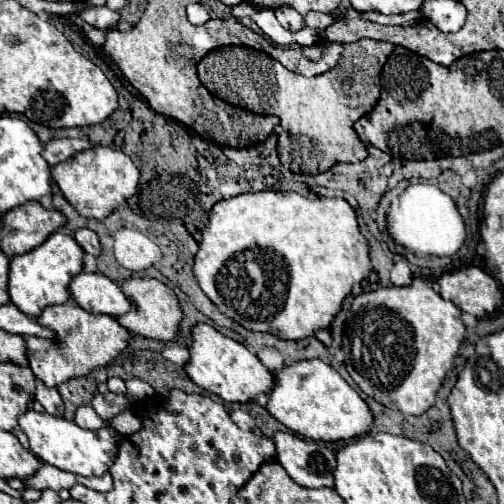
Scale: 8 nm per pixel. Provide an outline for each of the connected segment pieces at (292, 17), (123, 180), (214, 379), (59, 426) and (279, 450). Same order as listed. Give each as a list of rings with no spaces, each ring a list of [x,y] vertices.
[[[278,8],[276,18],[290,32],[298,32],[304,26],[304,18],[294,8]]]
[[[92,146],[86,152],[80,152],[52,168],[52,178],[60,186],[64,198],[76,208],[78,214],[86,218],[102,220],[106,218],[118,204],[126,202],[138,188],[140,172],[134,162],[120,150],[112,150],[106,146]]]
[[[200,322],[192,328],[192,344],[188,346],[188,350],[190,350],[190,360],[186,362],[184,372],[190,376],[190,380],[194,380],[194,384],[220,396],[224,402],[244,404],[248,400],[254,400],[254,396],[258,394],[266,394],[274,384],[270,370],[262,366],[256,354],[252,354],[240,342],[220,334],[216,328],[208,324]]]
[[[28,410],[26,414],[18,416],[18,426],[30,440],[30,450],[44,462],[52,464],[64,472],[72,472],[78,476],[104,476],[110,464],[116,460],[118,452],[118,440],[120,434],[112,428],[102,428],[98,432],[78,428],[72,420],[52,416],[46,412],[34,412]]]
[[[276,432],[274,444],[278,462],[294,482],[306,488],[334,486],[332,470],[336,468],[336,458],[332,450],[290,432]]]

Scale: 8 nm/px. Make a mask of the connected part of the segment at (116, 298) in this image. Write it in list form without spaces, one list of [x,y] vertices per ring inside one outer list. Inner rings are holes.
[[[80,272],[70,282],[70,296],[86,312],[98,312],[108,316],[120,316],[130,310],[128,298],[122,294],[120,286],[106,276],[94,272]]]

